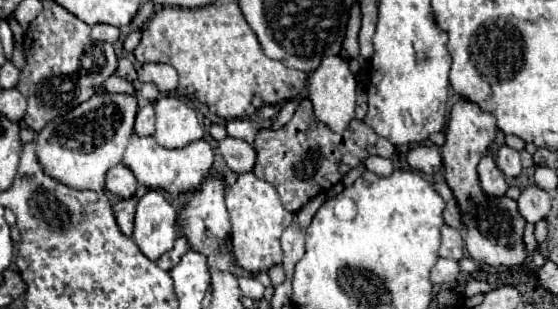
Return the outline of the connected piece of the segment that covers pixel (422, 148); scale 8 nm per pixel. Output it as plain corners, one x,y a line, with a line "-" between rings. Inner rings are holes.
419,145
409,151
407,163
411,169
417,169
425,175
433,175
441,171
441,153
433,145

